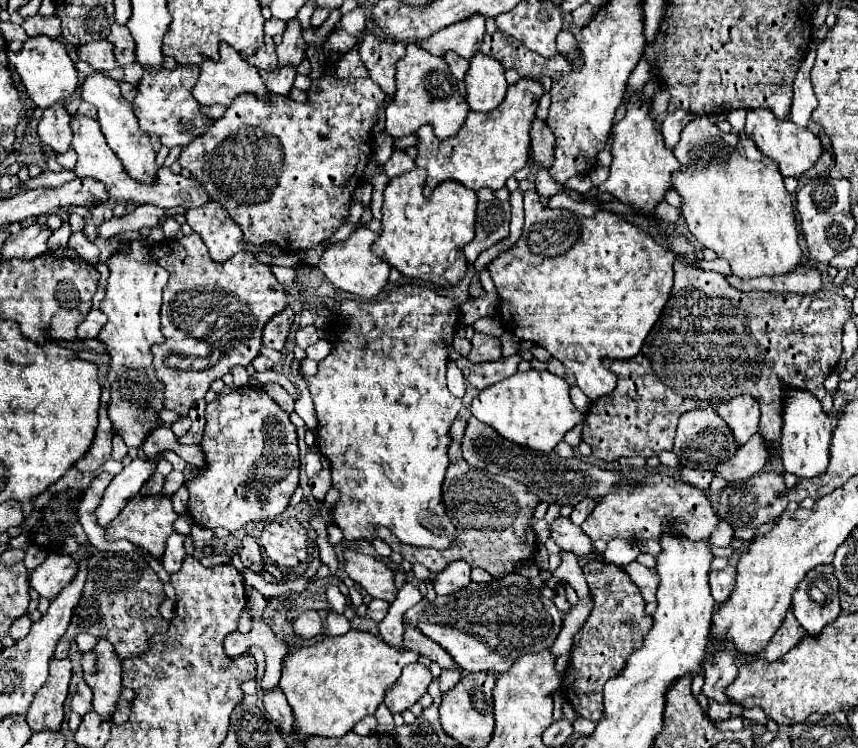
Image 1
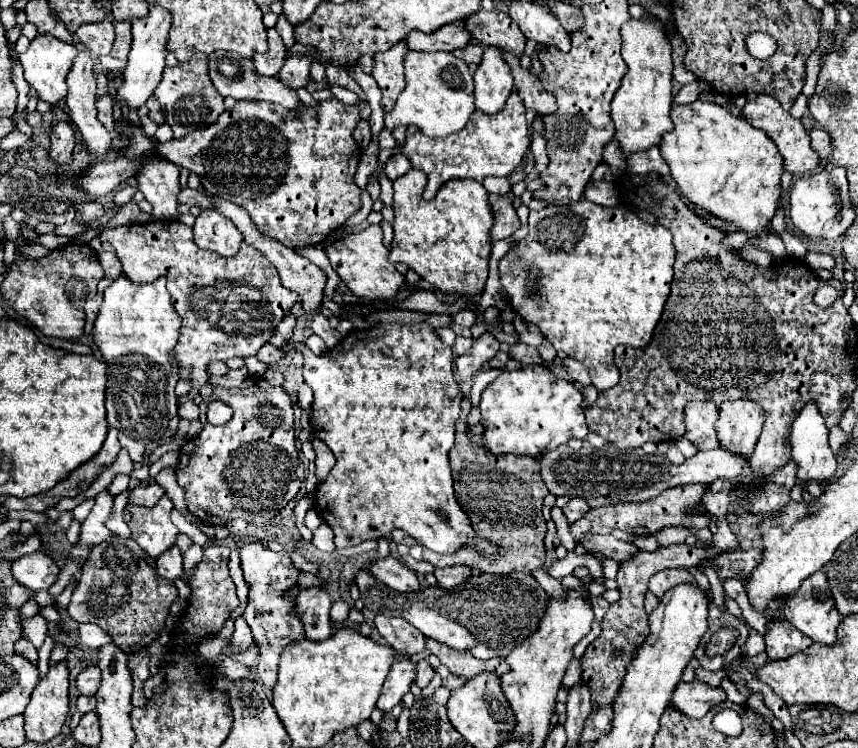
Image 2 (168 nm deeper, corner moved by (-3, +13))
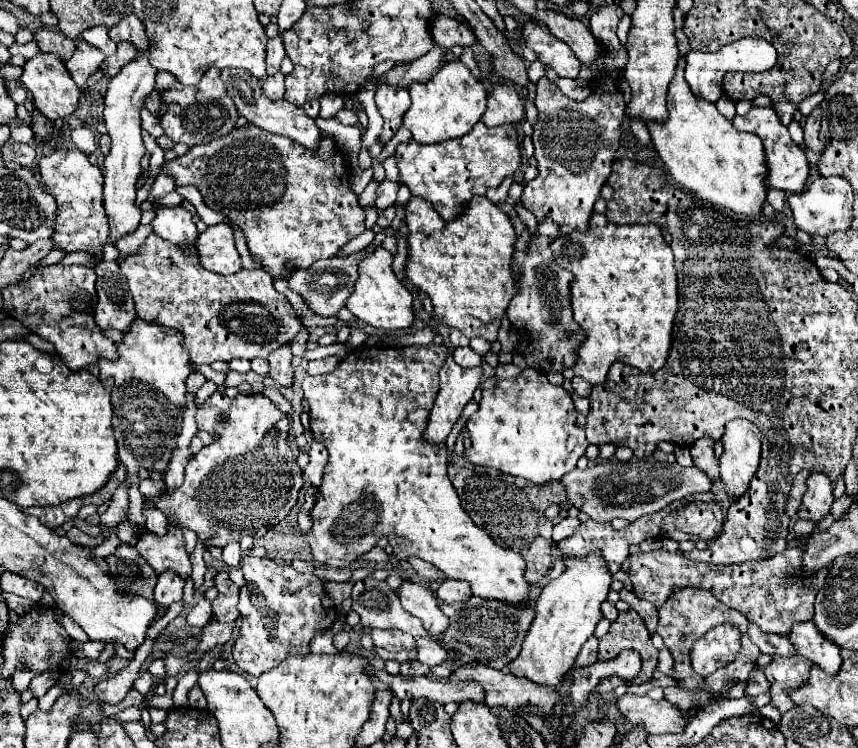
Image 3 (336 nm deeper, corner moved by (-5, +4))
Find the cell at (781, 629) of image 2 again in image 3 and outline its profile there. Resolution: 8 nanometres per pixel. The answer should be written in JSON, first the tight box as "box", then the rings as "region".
{"box":[764,657,812,713],"region":[[[774,657],[774,661],[764,669],[766,679],[770,681],[770,695],[772,695],[772,705],[780,711],[786,713],[788,709],[794,707],[792,699],[788,693],[792,689],[798,689],[808,683],[812,665],[800,657]]]}

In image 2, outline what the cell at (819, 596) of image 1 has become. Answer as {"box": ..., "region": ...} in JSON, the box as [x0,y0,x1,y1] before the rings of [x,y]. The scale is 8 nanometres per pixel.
{"box":[780,570,840,644],"region":[[[818,570],[810,578],[806,578],[802,582],[802,586],[798,588],[798,592],[780,608],[780,616],[790,620],[802,634],[812,638],[812,642],[820,642],[820,644],[834,642],[836,628],[840,624],[840,612],[836,608],[836,602],[834,602],[826,572]]]}

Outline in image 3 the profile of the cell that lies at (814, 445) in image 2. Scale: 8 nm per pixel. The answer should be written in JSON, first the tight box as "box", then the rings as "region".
{"box":[798,473,834,525],"region":[[[812,473],[808,479],[808,491],[798,509],[798,517],[808,519],[818,525],[830,513],[830,507],[834,503],[832,489],[834,487],[832,487],[832,483],[828,483],[826,475]]]}

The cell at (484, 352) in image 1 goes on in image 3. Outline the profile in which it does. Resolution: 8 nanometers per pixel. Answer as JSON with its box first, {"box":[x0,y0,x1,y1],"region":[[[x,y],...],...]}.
{"box":[424,357,482,445],"region":[[[452,357],[440,369],[440,391],[434,401],[434,407],[428,417],[428,425],[424,431],[424,441],[442,445],[460,419],[462,409],[468,401],[472,401],[474,391],[482,383],[482,369],[462,369]]]}

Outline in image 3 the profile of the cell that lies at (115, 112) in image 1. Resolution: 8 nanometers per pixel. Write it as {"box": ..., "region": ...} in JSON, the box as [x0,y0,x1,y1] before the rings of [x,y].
{"box":[152,207,198,247],"region":[[[162,207],[156,209],[156,219],[152,221],[154,233],[170,243],[182,247],[192,245],[198,247],[198,231],[192,221],[192,213],[180,207]]]}

